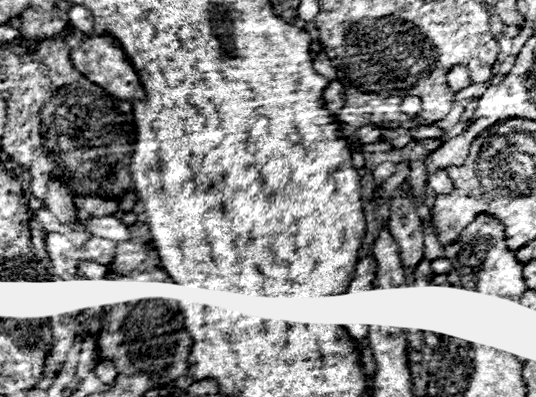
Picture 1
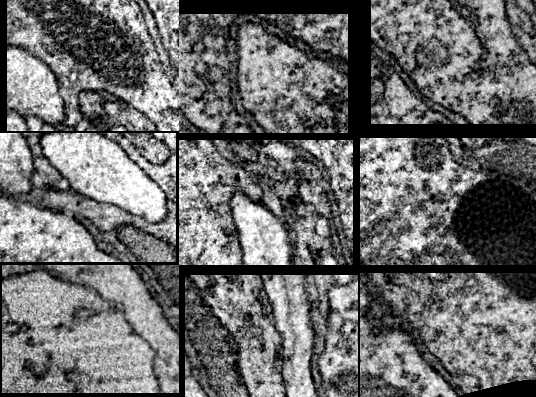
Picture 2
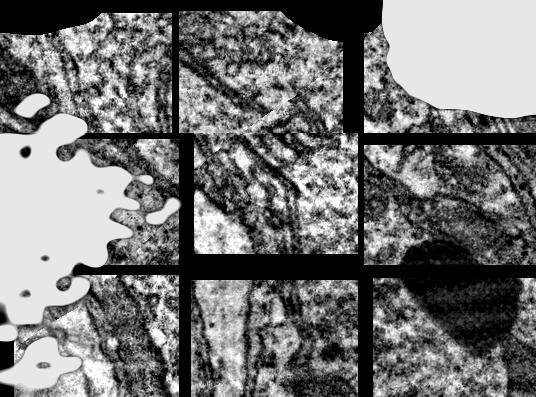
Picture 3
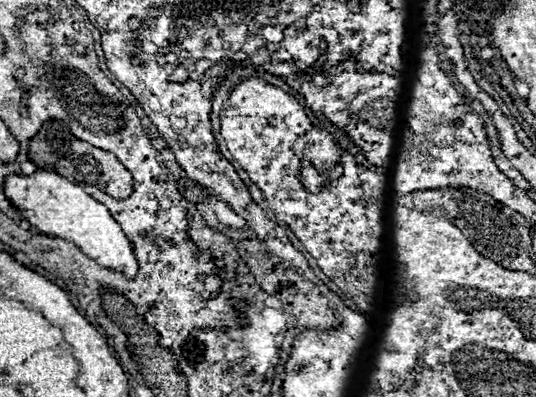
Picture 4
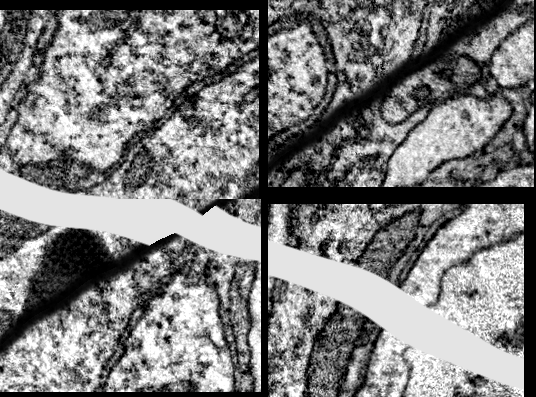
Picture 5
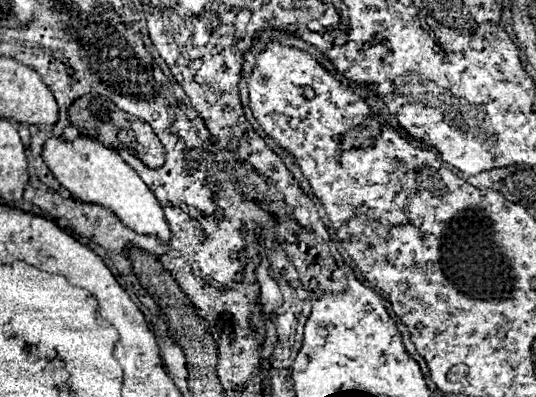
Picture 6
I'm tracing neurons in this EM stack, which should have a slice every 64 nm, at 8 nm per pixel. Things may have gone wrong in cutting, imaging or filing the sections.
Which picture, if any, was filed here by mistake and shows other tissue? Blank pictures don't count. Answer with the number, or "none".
1

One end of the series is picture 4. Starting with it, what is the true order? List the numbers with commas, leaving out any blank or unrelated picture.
4, 6, 5, 2, 3

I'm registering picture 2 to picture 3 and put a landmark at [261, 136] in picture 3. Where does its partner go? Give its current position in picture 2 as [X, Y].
[288, 127]

